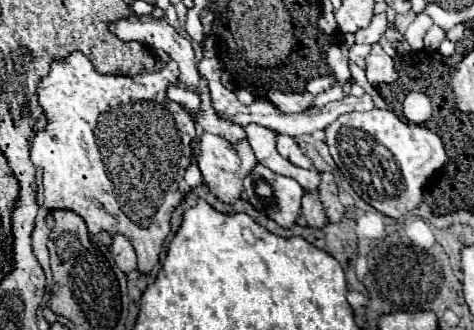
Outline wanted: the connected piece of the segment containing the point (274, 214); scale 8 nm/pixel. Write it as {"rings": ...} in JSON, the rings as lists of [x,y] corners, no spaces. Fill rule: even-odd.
{"rings":[[[256,166],[246,178],[244,178],[244,192],[248,202],[264,212],[270,220],[274,220],[282,228],[292,228],[296,224],[296,218],[300,216],[300,200],[304,196],[304,190],[300,184],[286,176],[276,176],[274,172],[268,172],[264,166]],[[258,180],[264,180],[272,186],[272,200],[260,198],[254,192],[254,186]]]}

